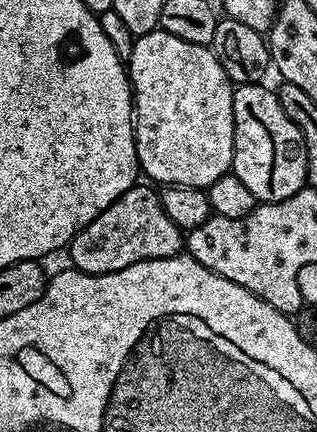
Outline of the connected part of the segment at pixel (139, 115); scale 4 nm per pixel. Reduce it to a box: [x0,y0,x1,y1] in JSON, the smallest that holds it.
[127,30,234,189]

